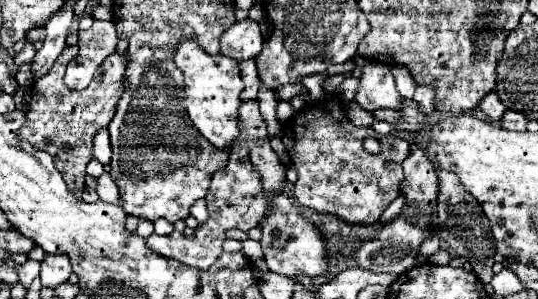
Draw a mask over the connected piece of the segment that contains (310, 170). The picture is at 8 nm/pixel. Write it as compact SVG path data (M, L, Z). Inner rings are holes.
M330 94L328 98L324 98L324 102L316 104L316 114L310 114L310 110L300 110L284 128L282 128L282 142L286 146L292 164L298 170L298 182L294 184L294 196L298 200L298 204L314 208L318 212L330 212L336 214L340 218L344 218L350 224L372 224L378 222L380 216L384 214L384 210L388 208L388 204L398 196L400 192L400 182L404 178L402 174L402 162L408 156L408 141L400 138L383 139L380 134L376 134L372 128L358 128L350 122L350 118L346 116L346 110L342 106L342 98L338 94ZM364 138L378 138L381 140L382 152L380 154L368 154L364 150ZM390 144L398 149L398 154L394 154L396 158L392 158L390 154ZM394 162L394 170L388 168L388 164Z

